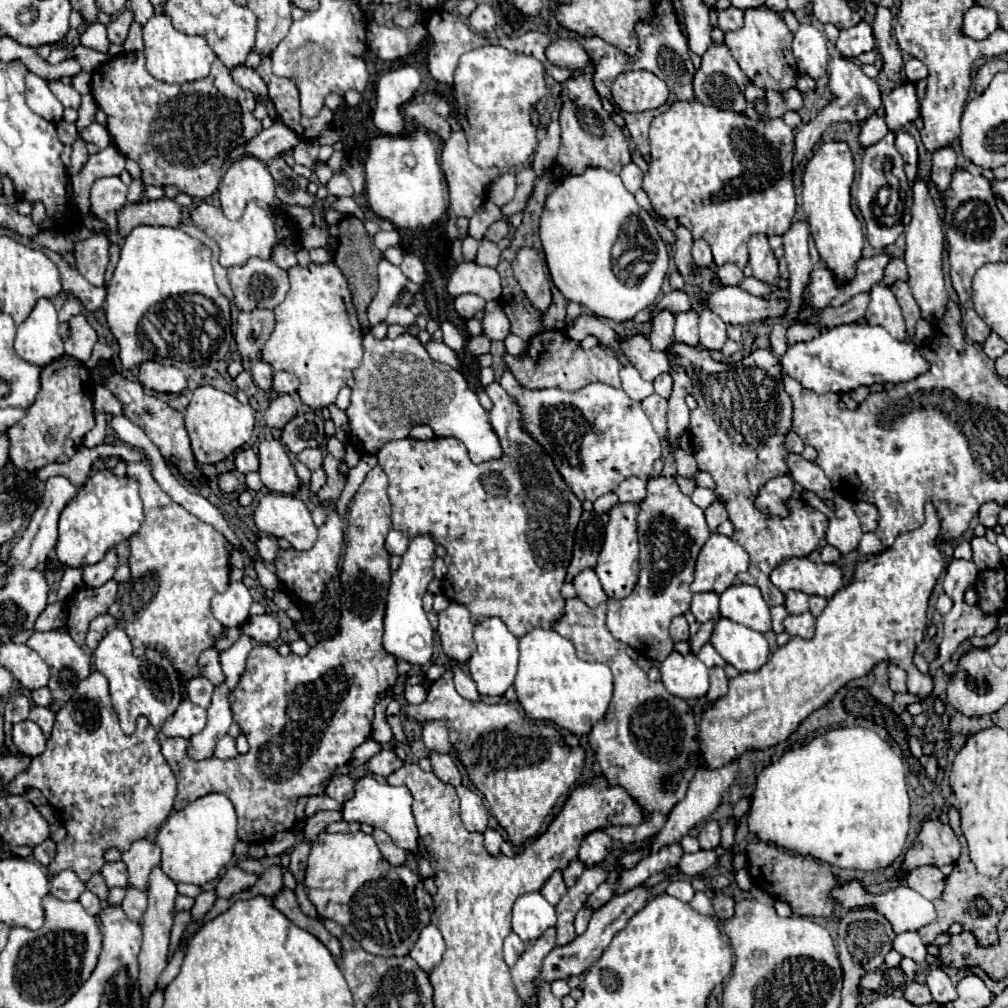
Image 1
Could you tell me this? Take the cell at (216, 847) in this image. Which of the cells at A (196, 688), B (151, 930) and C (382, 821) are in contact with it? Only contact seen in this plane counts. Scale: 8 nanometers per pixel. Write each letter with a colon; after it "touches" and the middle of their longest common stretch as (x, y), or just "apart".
A: apart
B: touches (167, 874)
C: apart

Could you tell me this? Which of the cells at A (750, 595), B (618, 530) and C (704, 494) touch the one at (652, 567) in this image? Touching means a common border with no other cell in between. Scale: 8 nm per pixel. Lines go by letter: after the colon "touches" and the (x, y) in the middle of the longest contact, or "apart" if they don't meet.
A: apart
B: touches (638, 557)
C: touches (695, 504)

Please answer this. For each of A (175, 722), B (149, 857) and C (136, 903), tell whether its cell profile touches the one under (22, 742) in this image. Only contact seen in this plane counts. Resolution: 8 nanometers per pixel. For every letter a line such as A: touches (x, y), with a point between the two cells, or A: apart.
A: apart
B: apart
C: apart

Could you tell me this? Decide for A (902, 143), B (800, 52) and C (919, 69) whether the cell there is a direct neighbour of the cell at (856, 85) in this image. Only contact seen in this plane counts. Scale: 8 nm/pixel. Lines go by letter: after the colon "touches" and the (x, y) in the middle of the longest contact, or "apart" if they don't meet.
A: apart
B: touches (828, 66)
C: apart

